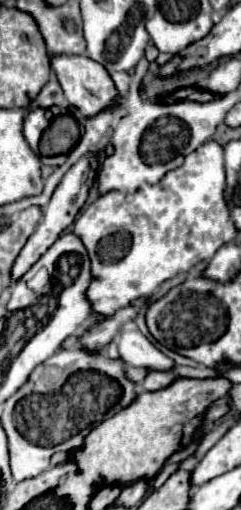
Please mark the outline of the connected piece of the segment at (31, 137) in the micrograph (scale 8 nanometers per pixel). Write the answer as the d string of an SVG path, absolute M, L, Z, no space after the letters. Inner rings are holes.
M41 107L30 109L26 119L24 119L24 137L34 153L38 153L38 141L42 137L42 131L50 125L52 117L56 117L56 113L47 111L50 110Z

